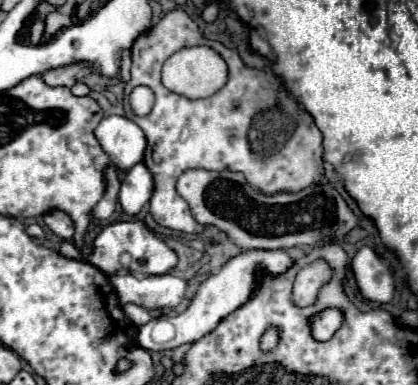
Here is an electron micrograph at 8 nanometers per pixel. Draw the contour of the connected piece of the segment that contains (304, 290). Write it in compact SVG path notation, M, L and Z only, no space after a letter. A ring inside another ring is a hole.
M318 259L310 265L306 265L294 279L292 287L292 301L298 307L314 305L318 299L318 291L330 283L332 279L332 267L324 259Z

